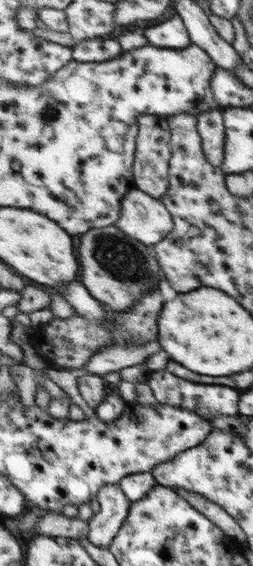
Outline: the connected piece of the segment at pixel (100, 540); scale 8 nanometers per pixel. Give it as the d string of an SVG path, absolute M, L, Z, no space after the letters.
M119 483L103 486L98 492L97 500L100 502L101 511L92 516L92 531L86 537L95 546L105 548L111 546L113 539L129 517L129 510L133 508L133 502Z

